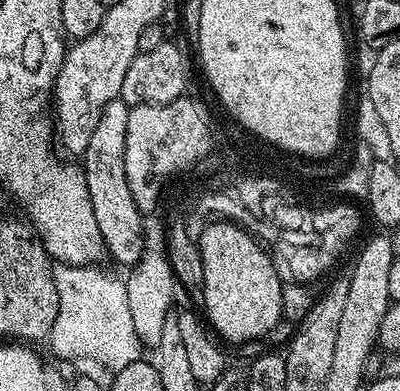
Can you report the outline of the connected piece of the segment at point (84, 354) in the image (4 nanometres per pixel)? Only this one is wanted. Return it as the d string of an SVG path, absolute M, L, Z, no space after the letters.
M56 265L52 268L52 276L58 289L58 317L52 326L50 342L52 351L64 359L89 359L92 363L101 363L104 367L112 367L118 372L126 365L141 362L142 344L135 332L133 318L128 304L128 288L112 275L107 275L96 265L74 267L71 265Z

